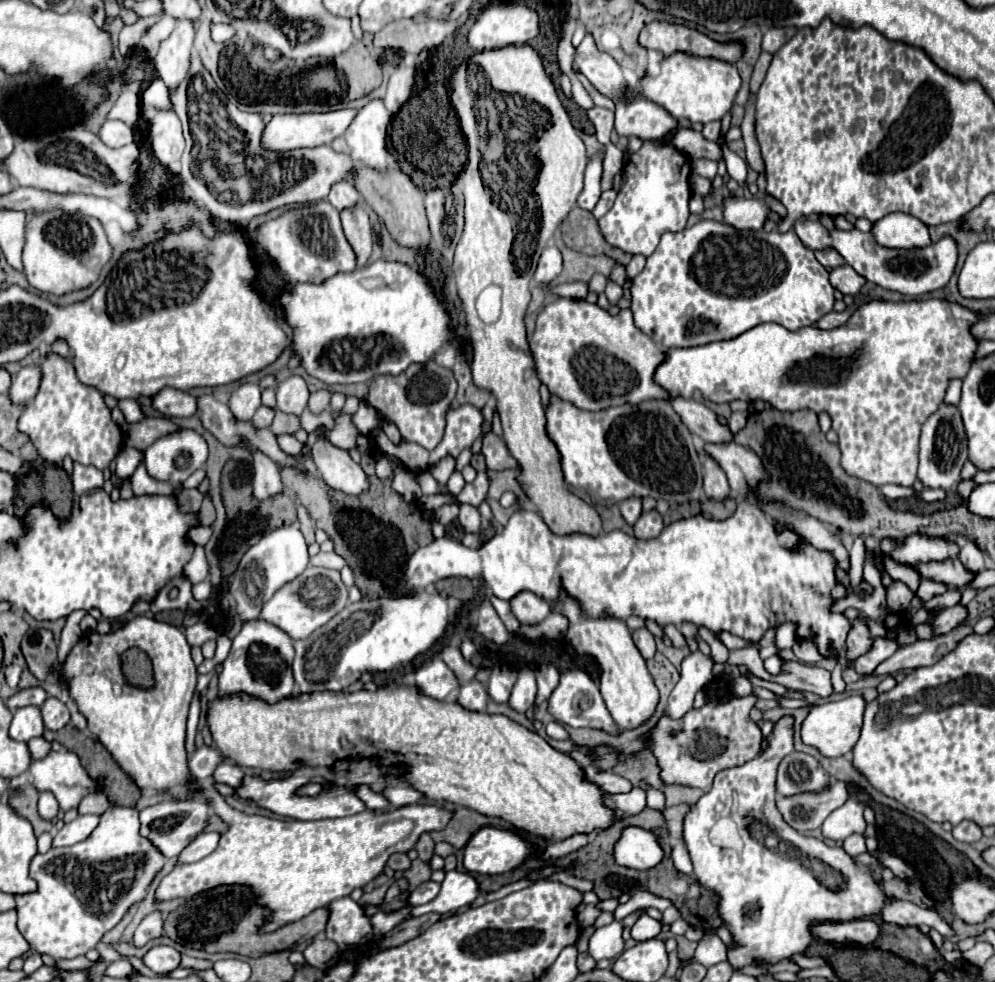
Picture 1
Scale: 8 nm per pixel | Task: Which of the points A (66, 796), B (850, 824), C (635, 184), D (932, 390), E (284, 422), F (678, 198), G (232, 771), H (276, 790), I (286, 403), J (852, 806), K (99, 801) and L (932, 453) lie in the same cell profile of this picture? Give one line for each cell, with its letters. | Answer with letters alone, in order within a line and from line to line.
A
B J
C F
D
E
G
H
I
K
L

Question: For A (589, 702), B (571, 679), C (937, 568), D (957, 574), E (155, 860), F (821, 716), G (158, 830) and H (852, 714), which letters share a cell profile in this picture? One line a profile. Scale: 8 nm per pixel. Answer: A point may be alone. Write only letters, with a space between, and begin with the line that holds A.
A B
C D
E
F H
G

